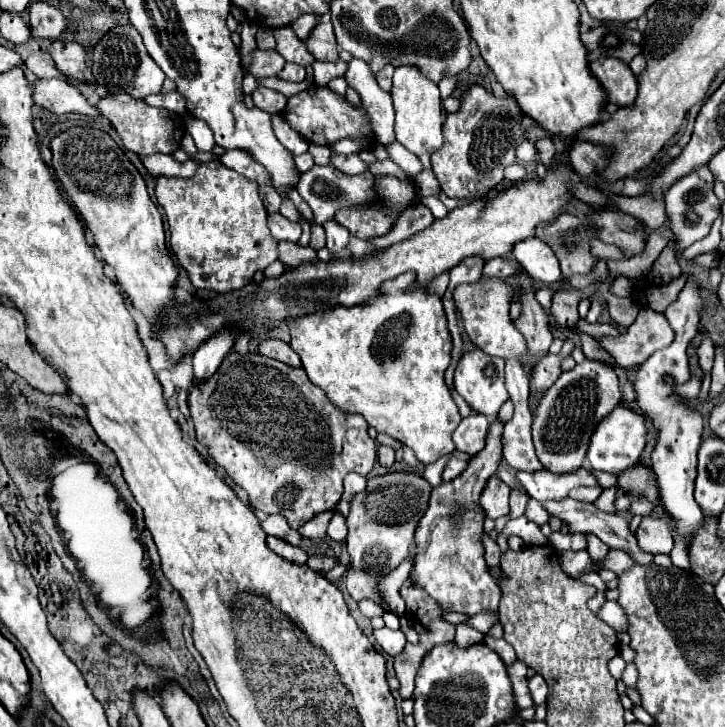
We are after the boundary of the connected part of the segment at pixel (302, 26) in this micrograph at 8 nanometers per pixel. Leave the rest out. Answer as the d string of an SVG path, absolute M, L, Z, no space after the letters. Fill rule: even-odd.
M304 15L304 17L298 17L298 21L294 21L290 27L294 29L294 33L296 33L302 41L306 41L308 35L312 33L312 29L316 27L316 23L318 23L316 15Z

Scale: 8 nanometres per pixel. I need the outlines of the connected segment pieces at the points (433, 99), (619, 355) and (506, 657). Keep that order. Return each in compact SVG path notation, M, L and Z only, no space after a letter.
M398 67L394 71L394 87L390 91L396 111L396 141L400 141L406 149L410 149L424 165L424 169L430 169L430 153L442 147L442 99L438 85L432 85L428 77L424 77L418 69L412 67Z
M642 307L638 319L618 337L594 337L620 367L638 367L654 351L674 341L674 331L662 313Z
M486 637L486 639L484 639L484 643L486 643L486 645L490 645L490 647L500 655L500 659L504 661L504 665L506 665L506 667L508 667L508 665L512 665L512 663L516 661L514 649L512 649L504 639L492 639L492 637Z

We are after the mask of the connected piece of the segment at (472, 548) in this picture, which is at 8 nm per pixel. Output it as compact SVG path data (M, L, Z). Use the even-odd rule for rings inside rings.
M500 421L492 423L486 437L486 447L468 461L468 469L450 483L442 483L432 491L428 509L416 527L416 549L408 581L410 585L424 589L444 611L458 611L464 615L476 615L482 611L494 613L502 597L502 591L484 561L482 535L486 515L478 501L486 481L498 471L498 465L502 461L502 429L504 425Z

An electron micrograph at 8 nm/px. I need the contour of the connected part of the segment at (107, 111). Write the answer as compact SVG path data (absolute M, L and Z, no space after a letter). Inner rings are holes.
M116 93L116 95L102 97L96 107L100 109L100 113L104 117L110 119L112 127L116 129L116 133L120 135L120 139L124 141L124 147L128 151L134 151L136 155L144 157L144 155L154 155L154 153L172 155L176 149L180 149L180 141L184 137L182 117L168 109L150 107L142 99L128 97L128 93Z

